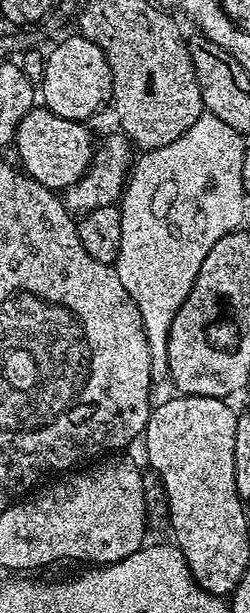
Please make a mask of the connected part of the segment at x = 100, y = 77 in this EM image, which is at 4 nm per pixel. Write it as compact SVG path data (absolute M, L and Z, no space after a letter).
M73 33L70 39L63 40L53 52L48 52L39 95L45 98L42 99L43 105L51 113L68 119L89 121L104 103L106 106L113 98L111 69L107 65L107 57L103 57L103 49L87 41L80 33Z

